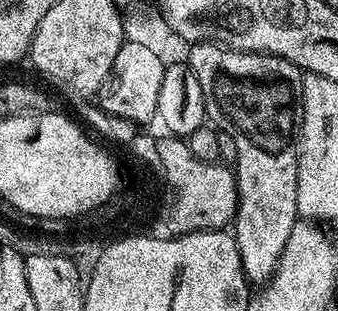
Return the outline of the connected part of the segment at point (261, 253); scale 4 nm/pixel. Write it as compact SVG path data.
M196 42L191 48L186 63L198 78L198 86L202 86L207 119L219 131L230 134L238 150L234 165L237 199L234 235L249 285L263 286L276 273L282 250L286 250L286 238L290 238L290 230L294 230L298 219L298 141L300 117L304 115L304 76L294 62L262 52L236 52L213 42Z

